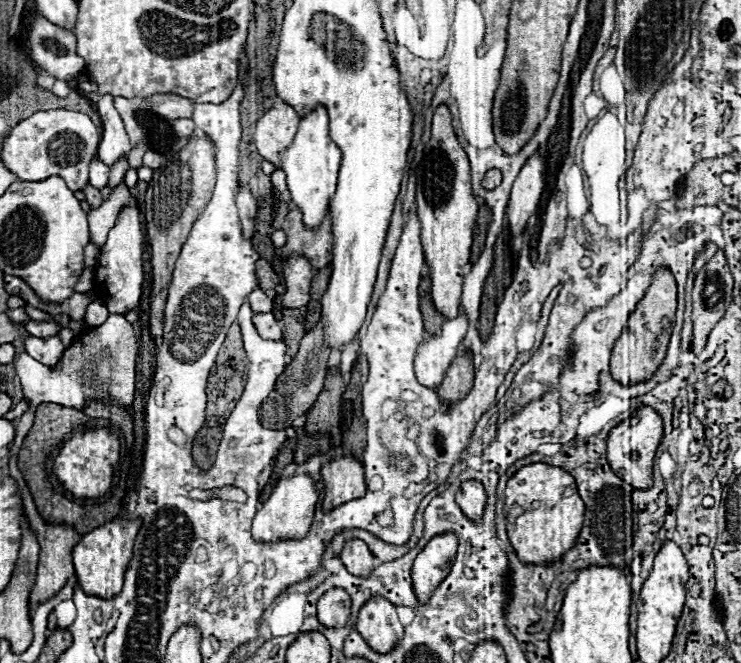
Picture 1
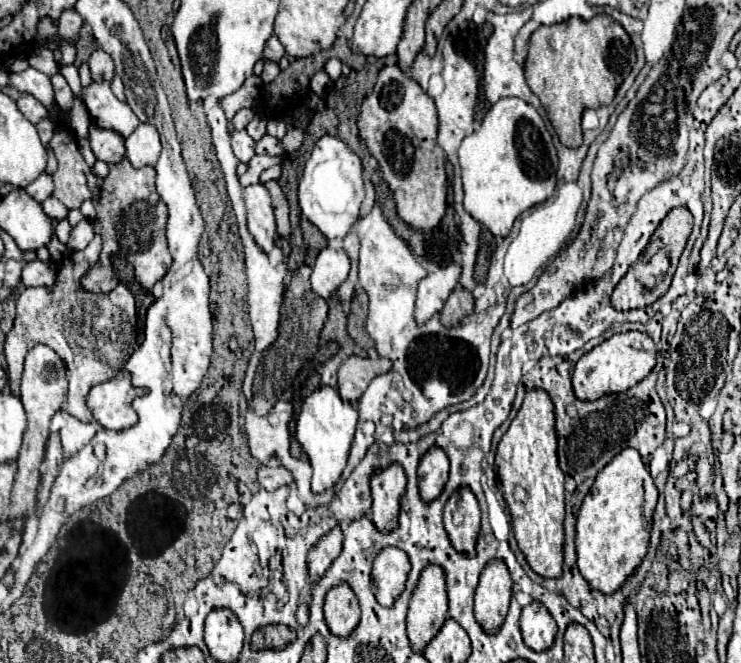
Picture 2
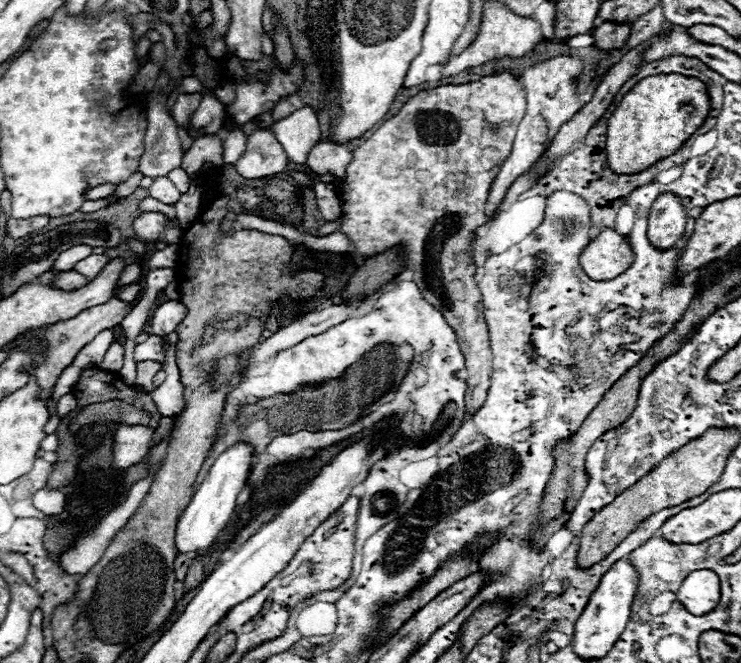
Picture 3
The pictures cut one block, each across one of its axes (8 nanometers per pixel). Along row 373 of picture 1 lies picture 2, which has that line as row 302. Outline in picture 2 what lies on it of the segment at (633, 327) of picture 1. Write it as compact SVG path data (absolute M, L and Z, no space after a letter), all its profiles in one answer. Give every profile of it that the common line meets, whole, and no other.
M674 208L674 210L670 210L670 214L662 220L658 230L650 238L650 244L644 250L644 254L640 256L640 260L636 264L632 264L628 274L614 288L614 292L612 292L612 306L616 310L644 308L644 306L654 304L660 296L664 296L666 290L670 288L672 276L676 272L680 254L682 254L682 250L686 246L686 240L690 236L690 232L692 232L692 214L688 212L688 208Z

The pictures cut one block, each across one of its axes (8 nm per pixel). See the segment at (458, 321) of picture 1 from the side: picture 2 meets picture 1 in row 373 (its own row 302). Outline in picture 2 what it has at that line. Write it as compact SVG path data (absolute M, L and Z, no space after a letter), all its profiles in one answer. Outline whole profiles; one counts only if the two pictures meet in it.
M448 264L434 274L428 274L420 286L418 286L418 298L416 298L416 324L428 322L434 314L438 314L456 284L460 282L460 266L458 264Z

